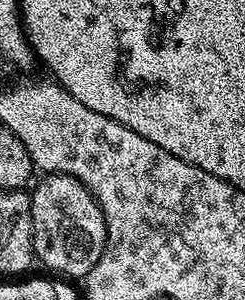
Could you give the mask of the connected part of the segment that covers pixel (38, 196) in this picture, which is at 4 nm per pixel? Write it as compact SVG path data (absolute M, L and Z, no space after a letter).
M50 174L35 183L32 195L32 249L44 266L57 270L68 280L83 280L98 264L108 240L104 214L96 199L77 178L68 174Z

